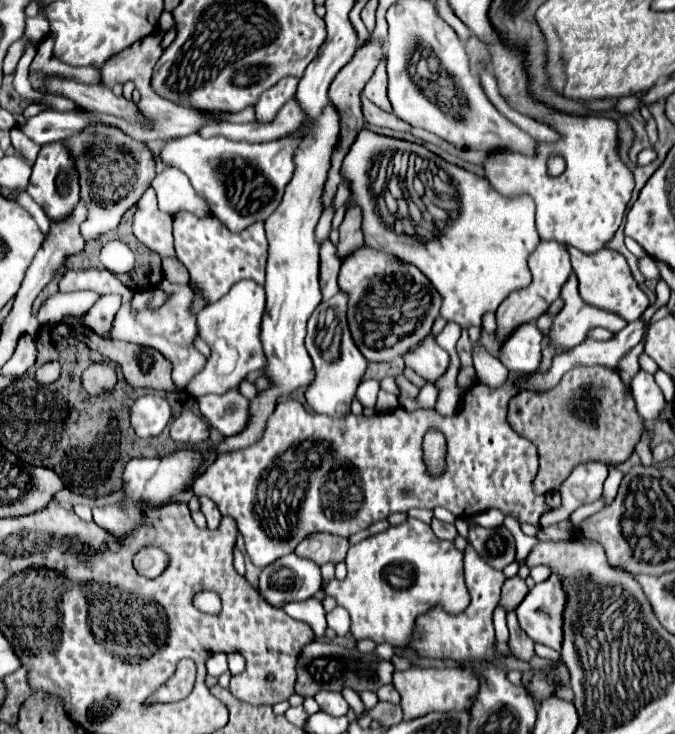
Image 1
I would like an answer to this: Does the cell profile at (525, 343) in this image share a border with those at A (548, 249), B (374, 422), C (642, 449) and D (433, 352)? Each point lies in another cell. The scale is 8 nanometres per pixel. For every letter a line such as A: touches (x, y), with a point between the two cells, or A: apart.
A: touches (515, 327)
B: touches (521, 372)
C: apart
D: apart

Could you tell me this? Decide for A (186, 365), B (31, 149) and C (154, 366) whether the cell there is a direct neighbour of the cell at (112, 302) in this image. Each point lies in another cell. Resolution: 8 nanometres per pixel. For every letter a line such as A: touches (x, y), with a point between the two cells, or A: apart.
A: touches (113, 323)
B: apart
C: touches (93, 333)

